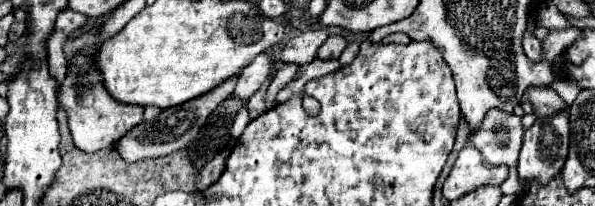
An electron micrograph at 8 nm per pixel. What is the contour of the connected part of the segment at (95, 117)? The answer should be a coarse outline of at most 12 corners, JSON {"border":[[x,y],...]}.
{"border":[[76,55],[58,101],[74,145],[114,147],[144,121],[144,107],[116,103]]}

